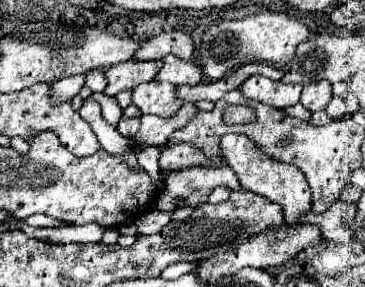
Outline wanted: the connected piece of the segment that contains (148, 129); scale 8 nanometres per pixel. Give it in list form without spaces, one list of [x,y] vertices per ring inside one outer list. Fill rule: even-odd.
[[[185,104],[175,116],[171,118],[155,118],[155,116],[141,116],[141,128],[135,134],[135,142],[141,146],[161,146],[169,138],[171,132],[183,128],[191,120],[191,114],[197,112],[195,104]]]

